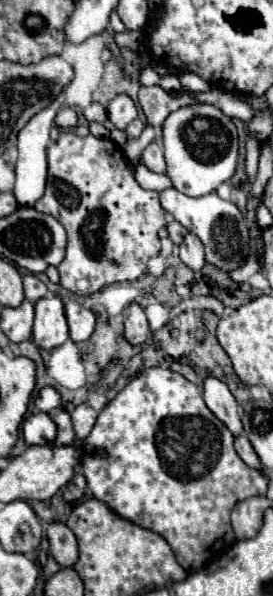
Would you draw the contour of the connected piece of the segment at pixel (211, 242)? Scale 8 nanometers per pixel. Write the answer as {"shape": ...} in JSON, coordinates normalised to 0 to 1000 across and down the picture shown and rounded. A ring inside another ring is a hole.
{"shape":[[[615,315],[586,322],[586,339],[608,356],[623,356],[689,389],[718,393],[755,419],[755,440],[791,446],[813,456],[872,453],[923,426],[930,426],[930,403],[916,399],[916,372],[872,352],[864,342],[813,336],[791,322],[755,326],[740,332],[703,332],[645,315]]]}

